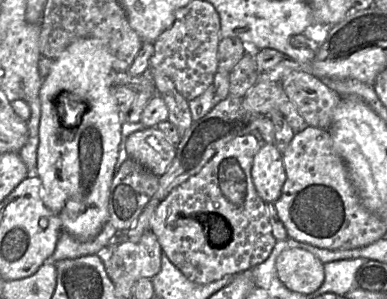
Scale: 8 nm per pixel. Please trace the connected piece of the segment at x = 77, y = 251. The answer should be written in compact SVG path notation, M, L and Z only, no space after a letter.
M107 221L96 237L88 241L81 241L70 233L62 231L57 241L54 253L44 263L55 263L64 259L75 259L86 255L94 255L108 246L111 238L116 234L116 228Z

